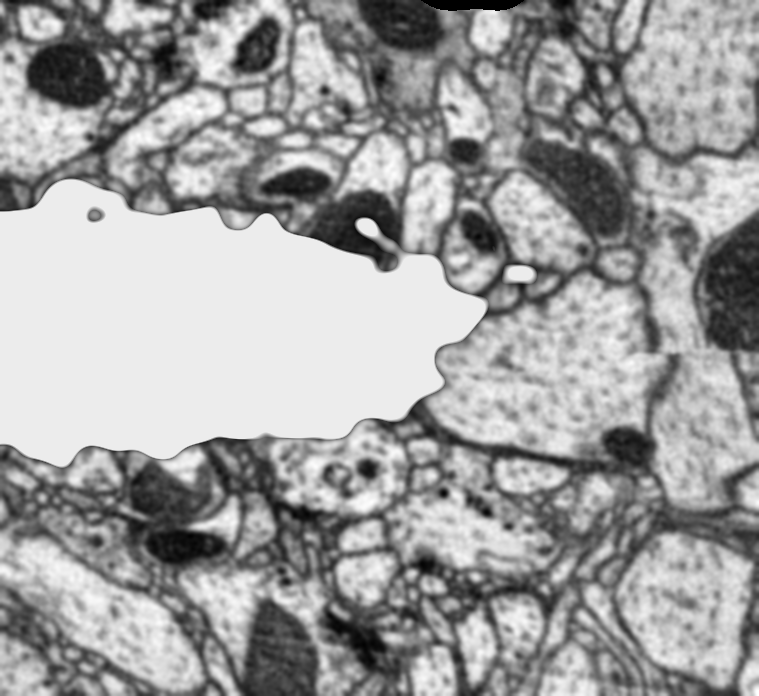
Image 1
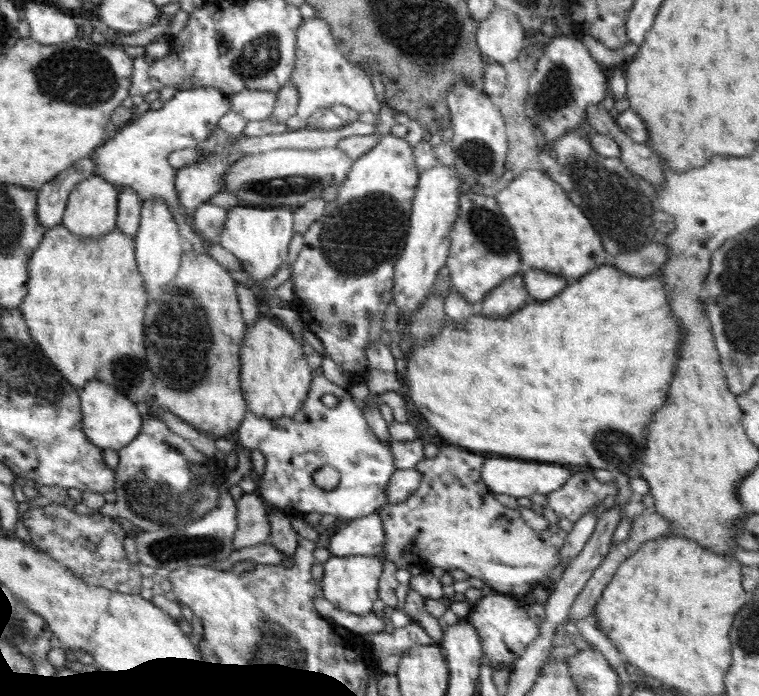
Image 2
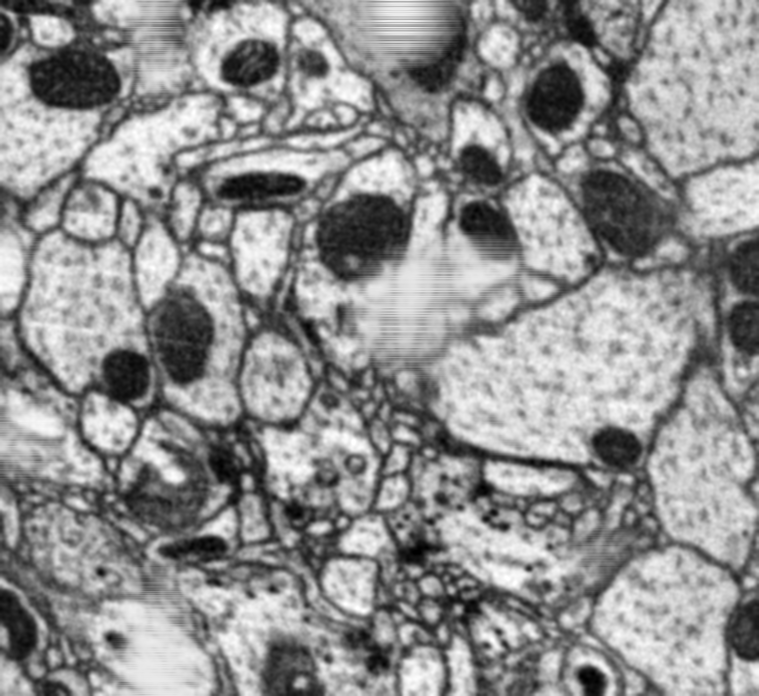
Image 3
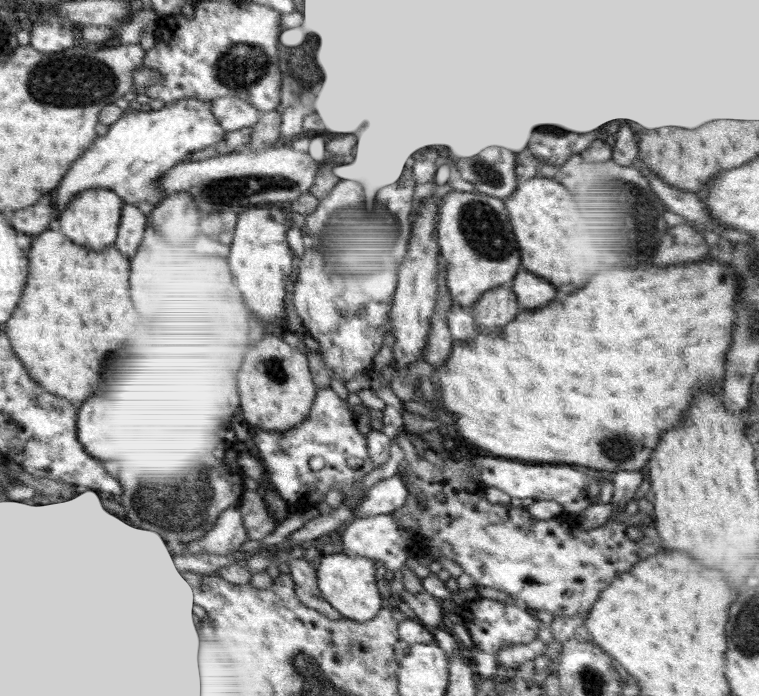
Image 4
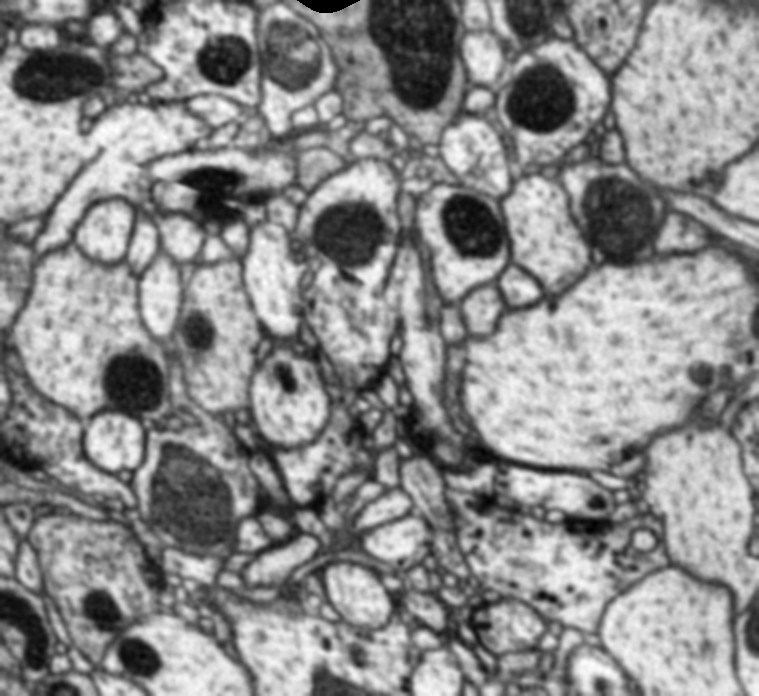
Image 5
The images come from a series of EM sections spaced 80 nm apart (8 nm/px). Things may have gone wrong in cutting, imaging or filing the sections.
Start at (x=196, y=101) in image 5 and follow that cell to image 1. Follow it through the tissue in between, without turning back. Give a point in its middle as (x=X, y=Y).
(x=250, y=101)

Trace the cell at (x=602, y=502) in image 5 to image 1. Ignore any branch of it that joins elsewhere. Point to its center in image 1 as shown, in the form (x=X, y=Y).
(x=518, y=476)

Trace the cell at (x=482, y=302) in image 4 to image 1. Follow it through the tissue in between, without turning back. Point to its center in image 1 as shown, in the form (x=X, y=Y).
(x=504, y=295)

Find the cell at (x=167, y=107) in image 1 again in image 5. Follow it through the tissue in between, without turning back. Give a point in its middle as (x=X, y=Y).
(x=124, y=138)

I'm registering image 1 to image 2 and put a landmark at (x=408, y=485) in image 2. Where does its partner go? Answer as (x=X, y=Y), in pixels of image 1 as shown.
(x=418, y=484)

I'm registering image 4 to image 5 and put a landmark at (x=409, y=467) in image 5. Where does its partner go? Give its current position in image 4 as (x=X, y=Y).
(x=398, y=461)

